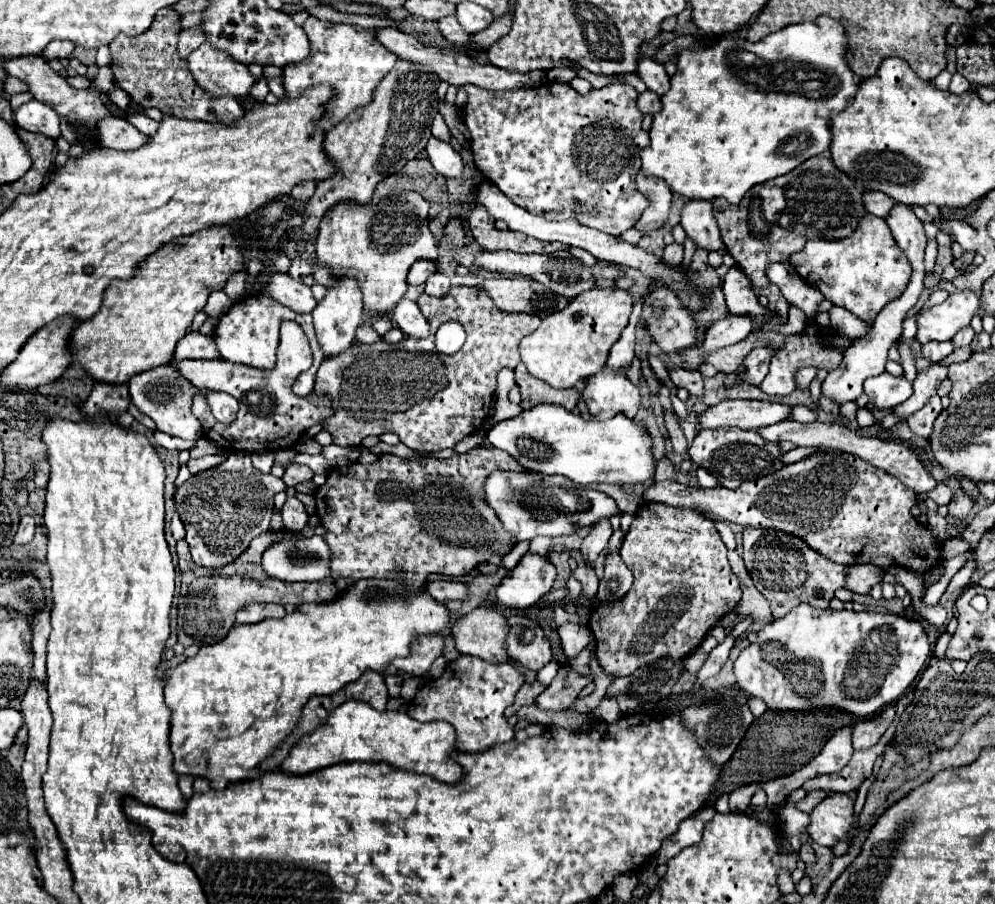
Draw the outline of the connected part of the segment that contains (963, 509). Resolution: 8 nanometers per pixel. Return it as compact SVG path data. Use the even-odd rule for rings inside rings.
M958 490L954 496L952 496L952 502L948 504L948 510L950 510L950 516L954 516L956 520L966 520L966 516L970 514L970 508L974 508L974 500L964 492L964 490Z

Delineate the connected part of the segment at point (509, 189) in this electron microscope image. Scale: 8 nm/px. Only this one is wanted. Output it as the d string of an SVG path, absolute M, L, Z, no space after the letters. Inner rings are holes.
M548 82L548 84L542 84L542 86L534 88L534 90L506 90L506 92L492 92L492 90L478 88L474 84L466 84L464 90L468 94L468 102L466 102L466 106L464 106L462 112L464 112L464 122L466 122L466 126L468 126L470 134L472 134L472 146L470 148L472 148L472 154L474 154L474 164L516 206L528 210L534 216L546 218L546 220L576 218L582 226L590 226L590 228L596 228L596 230L612 234L612 236L620 236L624 230L632 228L638 222L638 218L642 216L642 212L648 206L648 200L646 200L644 194L640 194L636 190L634 176L640 170L640 150L644 146L648 146L650 138L648 138L648 132L642 130L642 118L644 118L644 114L636 106L638 92L632 86L628 86L628 84L610 84L610 86L600 88L600 90L590 90L588 94L578 94L574 88L570 88L570 84L562 84L562 82ZM594 206L598 208L596 214L592 214Z

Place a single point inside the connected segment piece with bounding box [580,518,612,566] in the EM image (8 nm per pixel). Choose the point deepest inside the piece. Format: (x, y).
(595, 542)

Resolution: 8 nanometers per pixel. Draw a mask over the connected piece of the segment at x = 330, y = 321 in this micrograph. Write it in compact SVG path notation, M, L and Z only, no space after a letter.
M352 276L340 278L328 288L326 296L312 310L316 336L318 336L318 342L320 342L326 356L340 354L342 350L348 350L354 344L354 332L362 324L362 308L364 308L362 306L362 292L360 292L356 278L352 278Z

